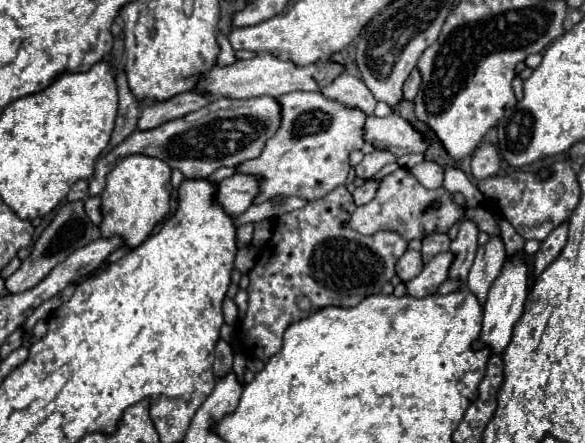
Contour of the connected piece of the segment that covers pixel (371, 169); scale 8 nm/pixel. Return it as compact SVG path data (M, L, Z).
M373 150L371 154L365 154L365 158L361 160L361 164L355 168L357 176L361 176L363 180L373 178L385 164L389 162L397 162L397 156L393 156L393 152L381 152L381 150Z

